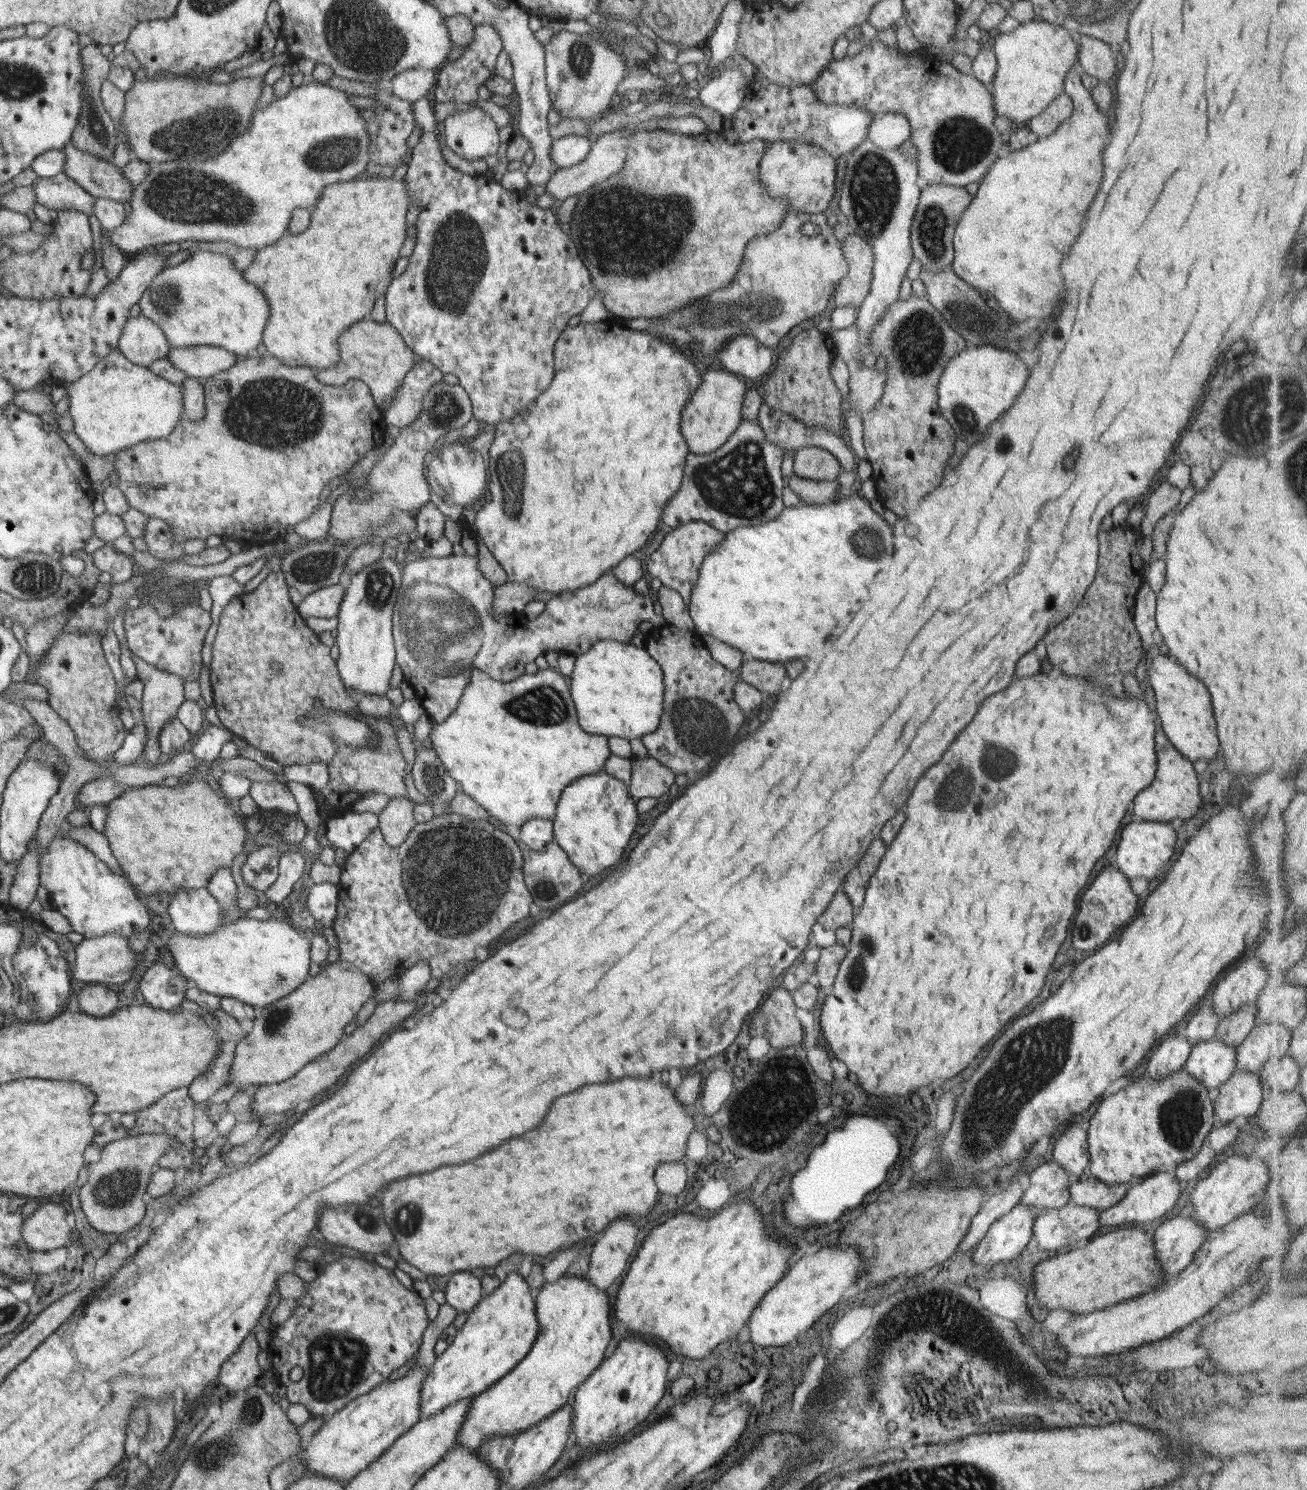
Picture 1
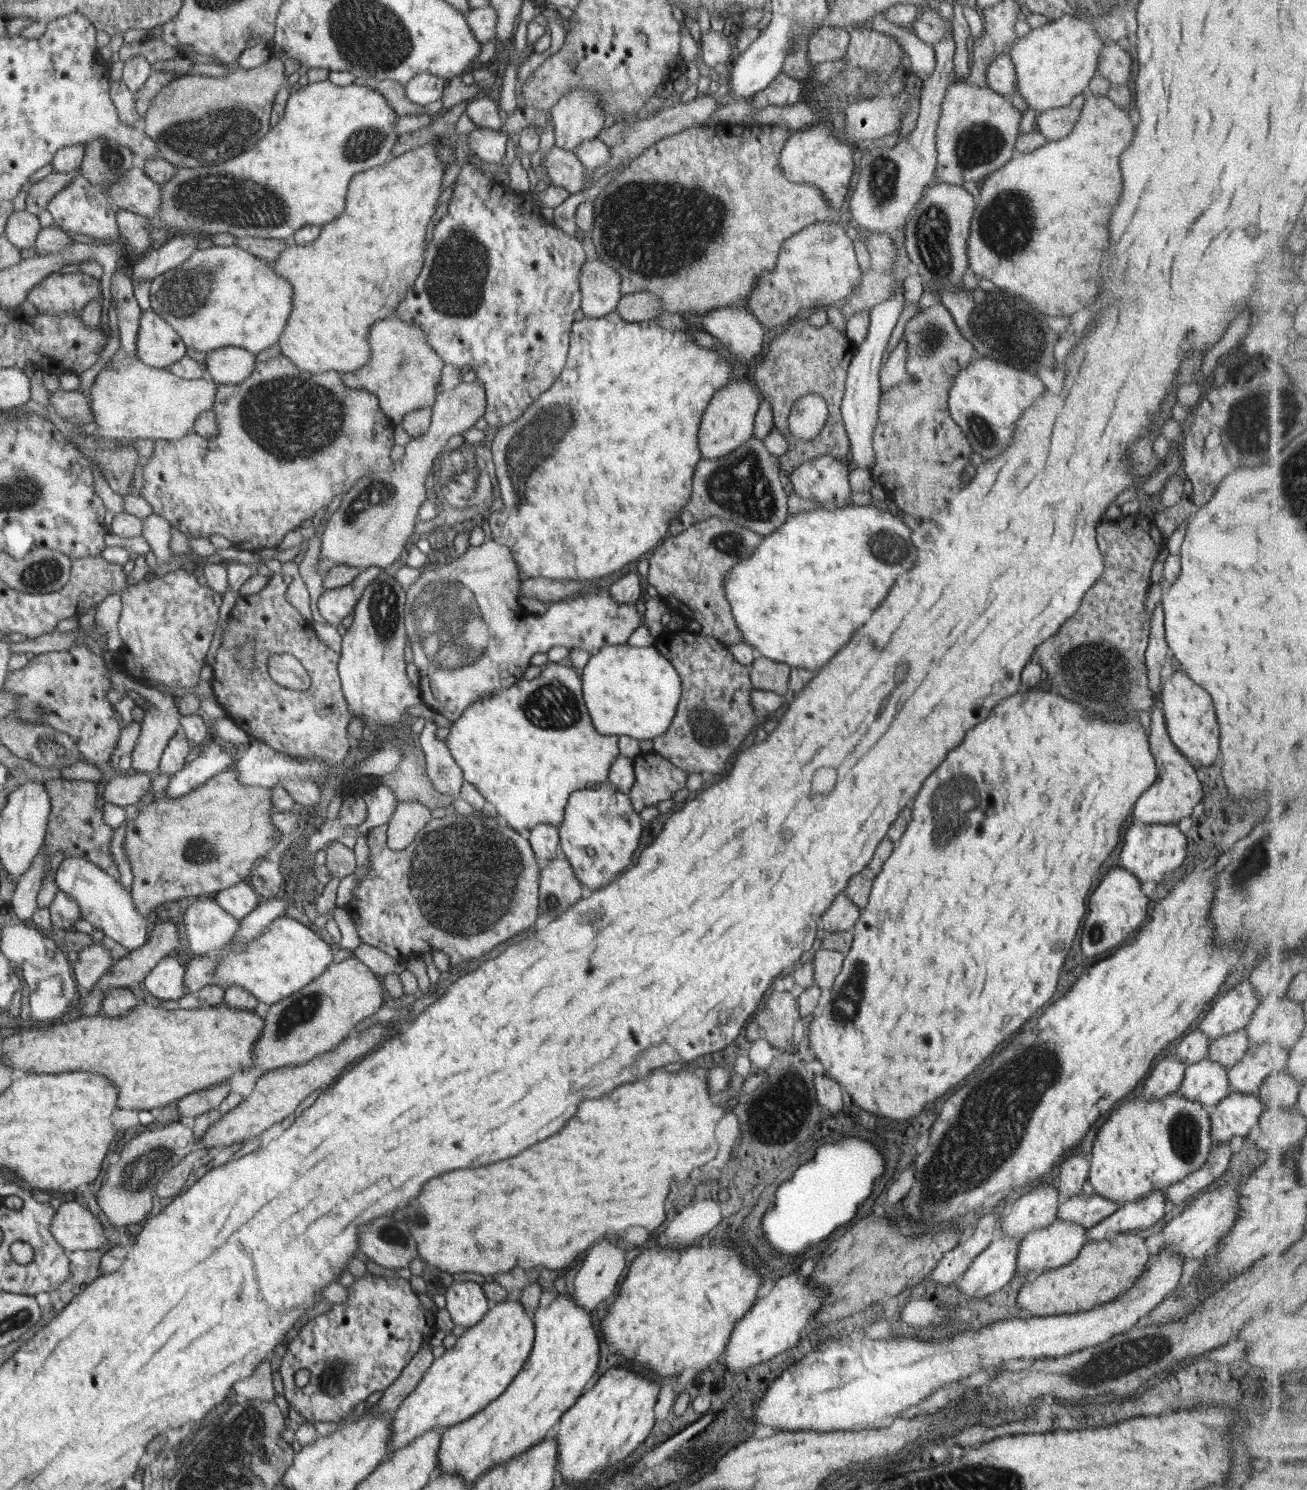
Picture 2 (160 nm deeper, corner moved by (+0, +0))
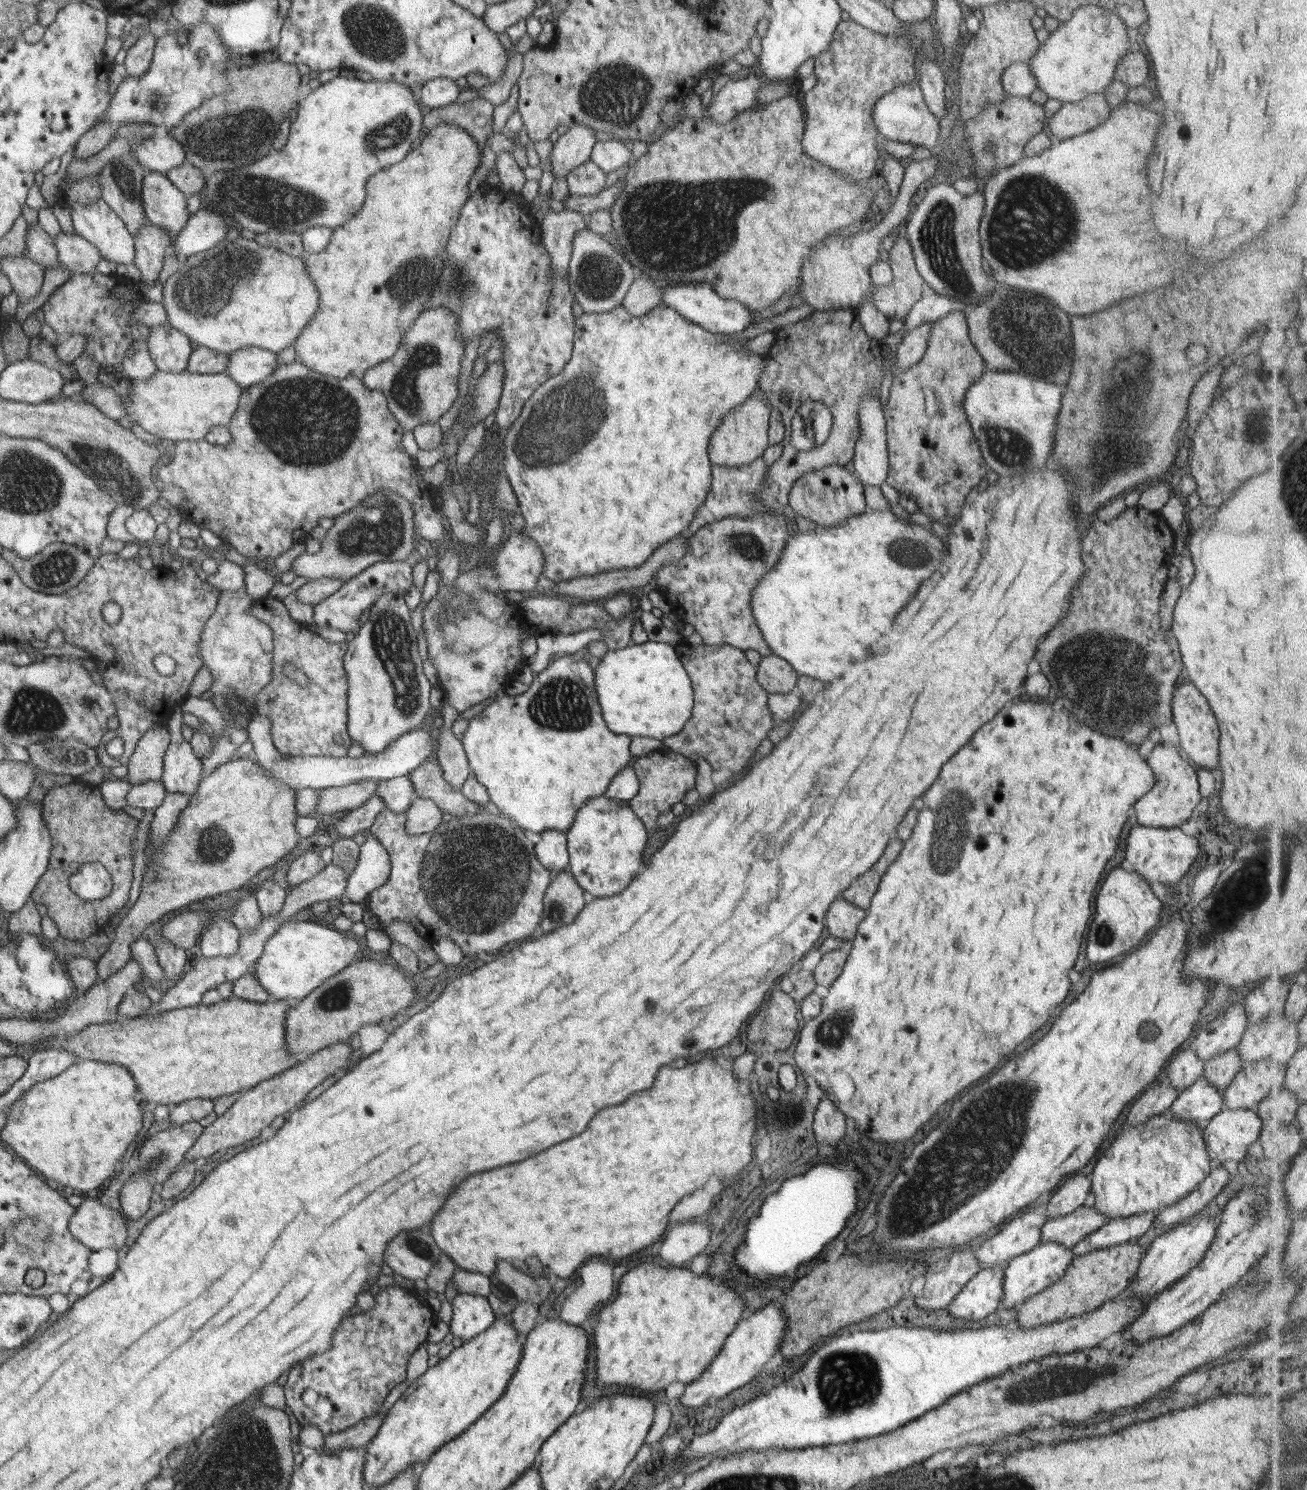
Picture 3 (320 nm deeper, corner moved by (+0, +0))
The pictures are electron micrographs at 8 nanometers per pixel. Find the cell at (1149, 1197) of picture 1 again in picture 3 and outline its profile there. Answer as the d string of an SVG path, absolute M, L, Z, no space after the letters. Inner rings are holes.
M1143 1212L1126 1218L1110 1218L1098 1230L1088 1233L1073 1246L1074 1256L1084 1256L1099 1248L1128 1243L1146 1234L1155 1224L1158 1212Z

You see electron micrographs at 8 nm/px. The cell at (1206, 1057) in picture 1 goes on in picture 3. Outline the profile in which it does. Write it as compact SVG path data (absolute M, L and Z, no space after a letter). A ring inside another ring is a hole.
M1201 1076L1192 1086L1179 1093L1169 1111L1176 1119L1192 1120L1192 1123L1204 1128L1224 1108L1223 1091Z

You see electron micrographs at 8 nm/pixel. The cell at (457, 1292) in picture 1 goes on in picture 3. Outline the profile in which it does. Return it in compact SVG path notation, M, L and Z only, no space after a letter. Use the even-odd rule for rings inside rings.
M458 1294L452 1303L453 1315L449 1330L454 1337L464 1341L482 1334L496 1319L487 1297Z

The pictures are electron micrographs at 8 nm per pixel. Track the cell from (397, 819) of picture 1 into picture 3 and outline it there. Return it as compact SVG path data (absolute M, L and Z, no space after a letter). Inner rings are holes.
M416 797L407 814L407 833L419 835L436 830L442 821L443 811L432 799Z

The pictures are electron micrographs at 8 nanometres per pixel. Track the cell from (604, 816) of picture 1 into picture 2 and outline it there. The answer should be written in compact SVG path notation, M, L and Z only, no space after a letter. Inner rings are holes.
M608 780L600 785L572 792L564 812L564 820L559 826L560 848L562 848L564 856L571 864L576 878L584 886L586 892L604 888L632 864L633 854L638 850L638 842L640 842L645 822L634 810L629 795L618 791L613 784L608 783Z

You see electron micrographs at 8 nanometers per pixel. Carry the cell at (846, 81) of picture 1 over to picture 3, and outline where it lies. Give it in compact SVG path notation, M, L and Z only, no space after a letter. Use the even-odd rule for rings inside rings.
M1007 95L1004 100L985 104L983 109L970 120L965 121L965 140L970 148L976 169L987 172L993 167L998 172L1012 167L1024 156L1026 143L1040 131L1046 130L1048 118L1042 105L1029 97Z

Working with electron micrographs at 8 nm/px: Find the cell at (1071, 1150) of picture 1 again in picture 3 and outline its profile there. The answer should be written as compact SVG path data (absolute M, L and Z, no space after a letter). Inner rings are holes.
M1078 1173L1066 1177L1066 1182L1044 1201L1047 1219L1070 1214L1082 1206L1091 1192L1091 1180Z

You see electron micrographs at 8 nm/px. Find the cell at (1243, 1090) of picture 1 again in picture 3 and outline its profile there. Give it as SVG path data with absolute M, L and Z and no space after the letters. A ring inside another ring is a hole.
M1224 1108L1208 1122L1208 1126L1203 1130L1203 1139L1209 1157L1212 1160L1218 1160L1224 1165L1230 1160L1235 1160L1235 1162L1256 1160L1257 1139L1261 1133L1262 1126L1263 1121L1254 1110Z

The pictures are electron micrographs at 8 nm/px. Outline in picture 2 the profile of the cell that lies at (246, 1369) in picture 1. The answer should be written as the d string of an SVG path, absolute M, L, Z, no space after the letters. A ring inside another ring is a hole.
M263 1360L257 1370L252 1373L252 1376L245 1378L240 1382L240 1386L234 1388L238 1394L239 1399L250 1399L254 1400L268 1400L274 1401L276 1398L277 1385L274 1383L272 1377L272 1366L270 1361Z

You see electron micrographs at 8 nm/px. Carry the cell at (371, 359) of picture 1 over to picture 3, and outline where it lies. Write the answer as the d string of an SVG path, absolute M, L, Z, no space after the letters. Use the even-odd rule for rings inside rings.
M446 307L423 311L401 338L395 356L368 369L362 376L365 385L387 395L389 409L405 430L413 432L421 424L438 423L441 416L454 408L459 398L460 362L467 342L457 333L457 322L459 316Z

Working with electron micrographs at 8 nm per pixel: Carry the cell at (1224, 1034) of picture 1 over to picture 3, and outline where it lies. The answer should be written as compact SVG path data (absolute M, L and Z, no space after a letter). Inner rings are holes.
M1237 1047L1231 1048L1224 1054L1219 1054L1204 1062L1203 1077L1209 1084L1215 1086L1218 1090L1224 1091L1231 1085L1243 1063Z

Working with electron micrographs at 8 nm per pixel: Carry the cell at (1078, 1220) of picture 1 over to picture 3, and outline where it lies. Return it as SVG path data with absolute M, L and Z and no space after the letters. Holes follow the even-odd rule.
M1041 1242L1026 1254L1019 1254L1016 1258L1012 1258L1004 1270L1003 1298L1000 1312L1002 1313L1008 1308L1017 1310L1031 1296L1035 1296L1047 1286L1054 1284L1061 1276L1064 1276L1073 1258L1073 1249L1065 1248L1063 1244L1057 1242Z

